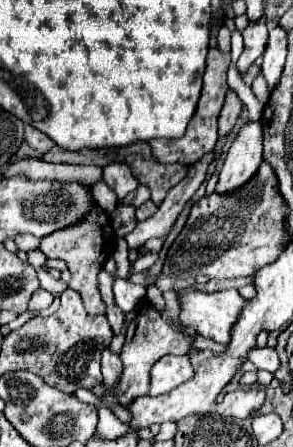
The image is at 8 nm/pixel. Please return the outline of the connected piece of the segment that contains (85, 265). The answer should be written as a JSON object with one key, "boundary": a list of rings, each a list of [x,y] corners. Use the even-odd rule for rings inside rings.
{"boundary":[[[94,204],[92,210],[80,222],[48,234],[40,242],[40,250],[48,258],[62,258],[62,260],[66,260],[68,270],[72,272],[72,280],[70,280],[68,286],[82,294],[86,310],[90,314],[106,314],[106,306],[104,306],[104,300],[100,296],[100,290],[98,290],[98,274],[102,270],[102,264],[108,260],[108,256],[114,252],[114,246],[116,246],[114,230],[112,230],[112,226],[108,222],[100,220],[100,218],[104,218],[102,214],[104,214],[104,210],[98,204]]]}

